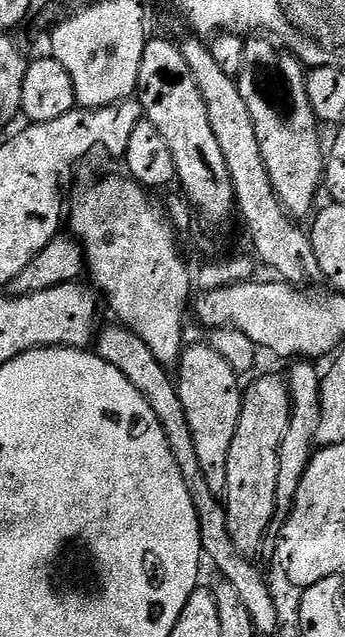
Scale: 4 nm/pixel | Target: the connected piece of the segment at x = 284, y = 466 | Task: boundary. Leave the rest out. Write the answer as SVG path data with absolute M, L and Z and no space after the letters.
M297 361L287 374L289 396L293 402L293 418L289 421L289 428L283 437L283 445L279 445L279 481L276 487L276 501L278 508L292 508L297 497L297 490L301 479L305 476L309 462L318 446L317 439L321 435L321 381L322 372L316 371L314 364L309 361Z

